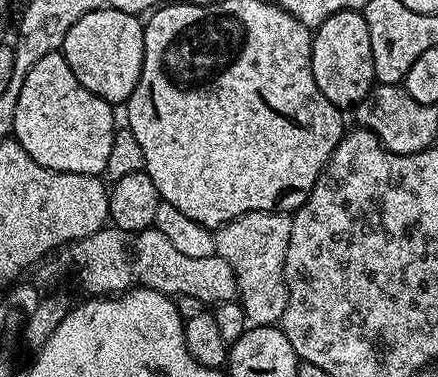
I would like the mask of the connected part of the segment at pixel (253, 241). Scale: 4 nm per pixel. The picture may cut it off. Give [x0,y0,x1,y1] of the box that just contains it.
[215,211,292,325]

